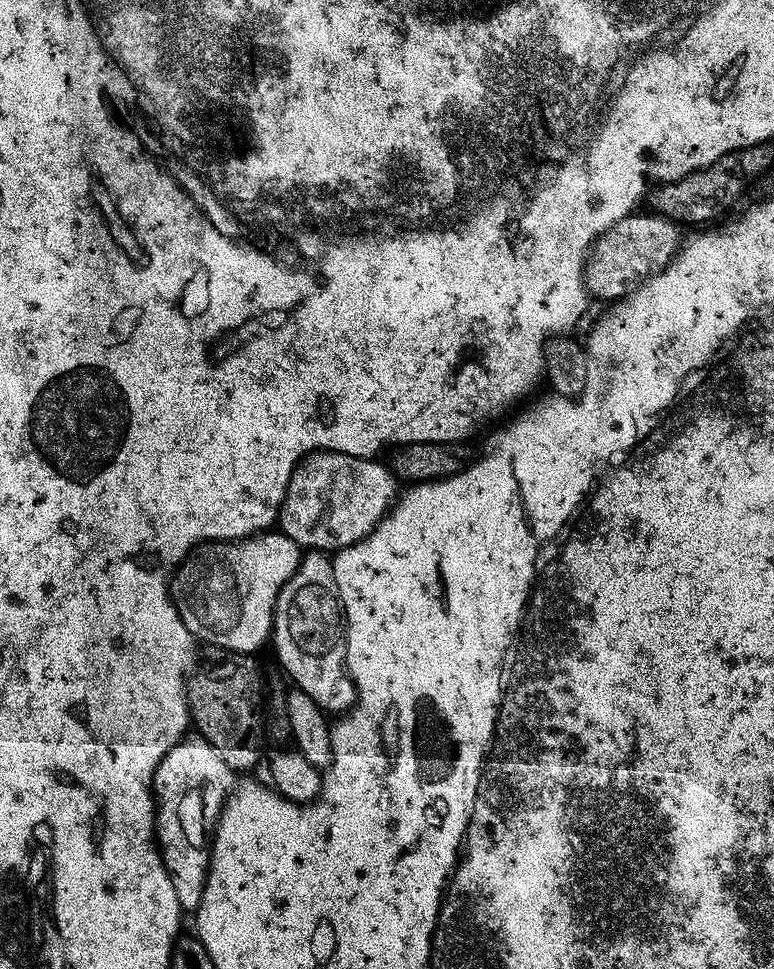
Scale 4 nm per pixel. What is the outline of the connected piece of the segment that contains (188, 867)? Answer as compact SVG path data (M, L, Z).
M198 734L185 735L158 762L158 770L152 779L152 794L156 802L156 842L160 857L170 874L170 882L174 882L174 894L178 894L178 902L185 913L194 914L202 902L202 890L208 877L208 857L210 841L216 831L216 821L220 819L220 811L224 801L228 799L234 788L234 773L222 762L222 754L206 742Z

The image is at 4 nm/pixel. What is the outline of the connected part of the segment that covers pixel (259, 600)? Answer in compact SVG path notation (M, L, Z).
M268 530L263 534L246 536L242 540L214 540L201 544L200 547L195 549L195 551L189 555L188 559L176 569L170 580L172 598L177 610L180 611L180 617L186 626L186 630L190 630L190 634L195 636L197 641L204 643L205 640L206 643L213 644L213 649L216 650L243 652L245 654L253 654L252 652L258 651L263 644L267 645L269 643L272 634L272 615L276 613L276 599L282 590L282 586L284 586L288 579L294 574L294 570L298 570L301 555L302 549L294 542L294 538L286 538L286 534L279 530Z

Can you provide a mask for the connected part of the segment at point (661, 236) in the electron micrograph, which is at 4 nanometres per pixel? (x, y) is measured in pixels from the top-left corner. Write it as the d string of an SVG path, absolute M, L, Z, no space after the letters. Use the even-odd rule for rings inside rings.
M659 214L640 215L622 218L609 232L596 239L584 266L584 286L595 299L597 296L600 300L615 302L676 259L682 247L681 225Z

